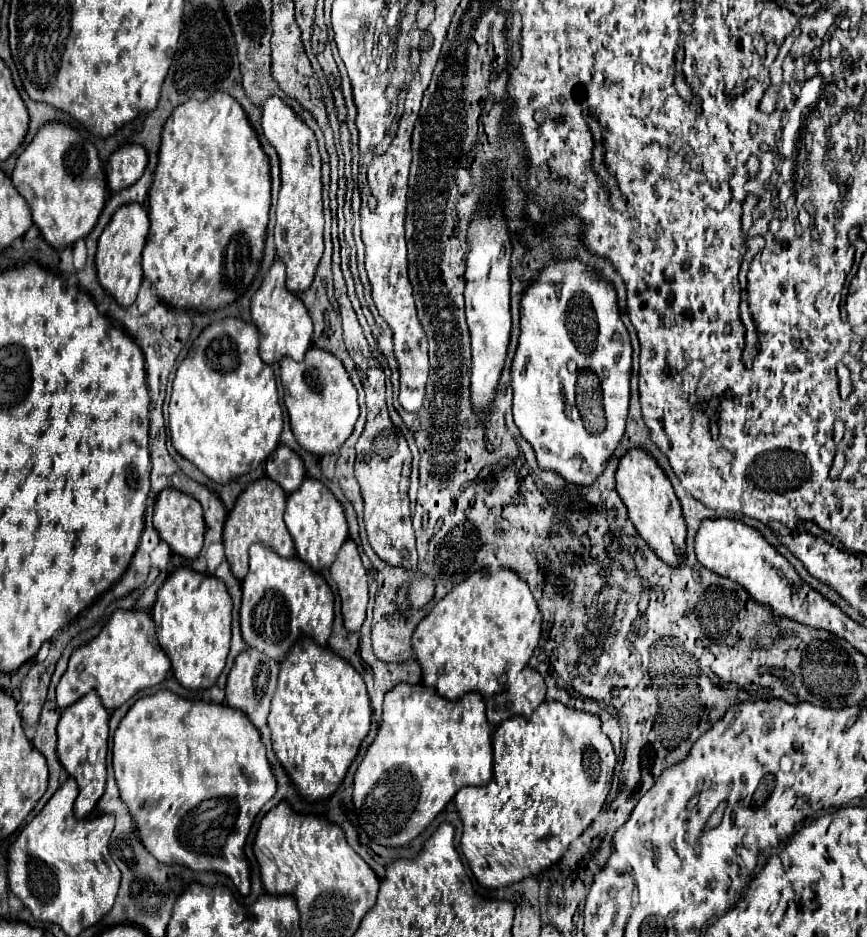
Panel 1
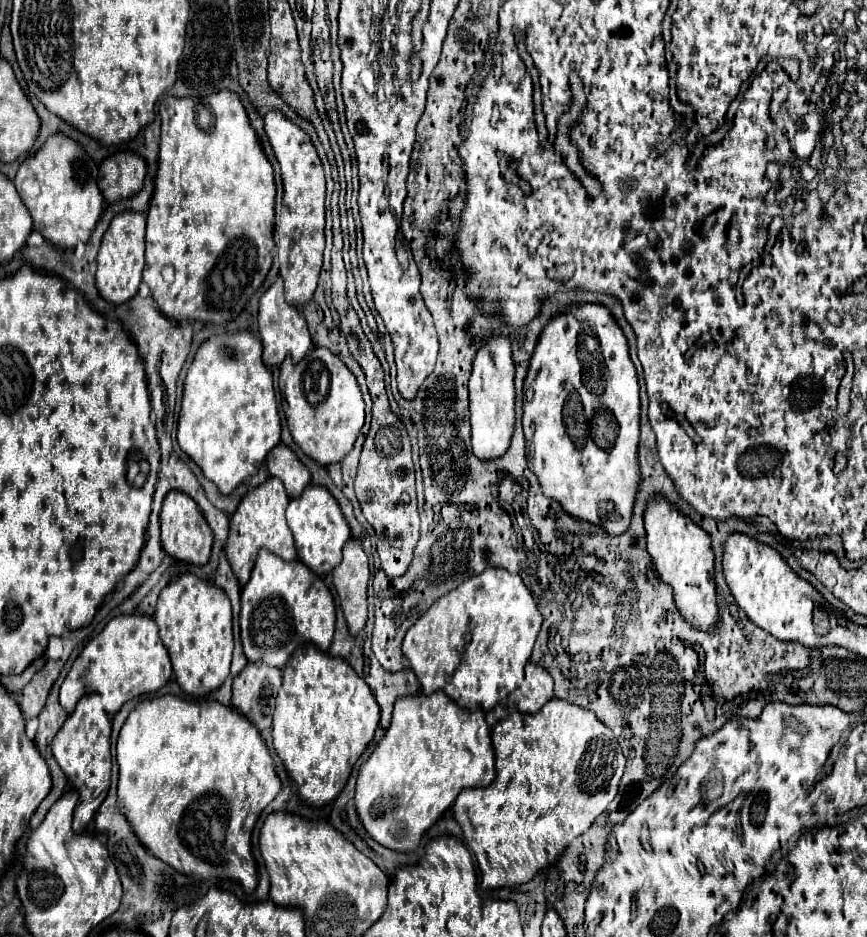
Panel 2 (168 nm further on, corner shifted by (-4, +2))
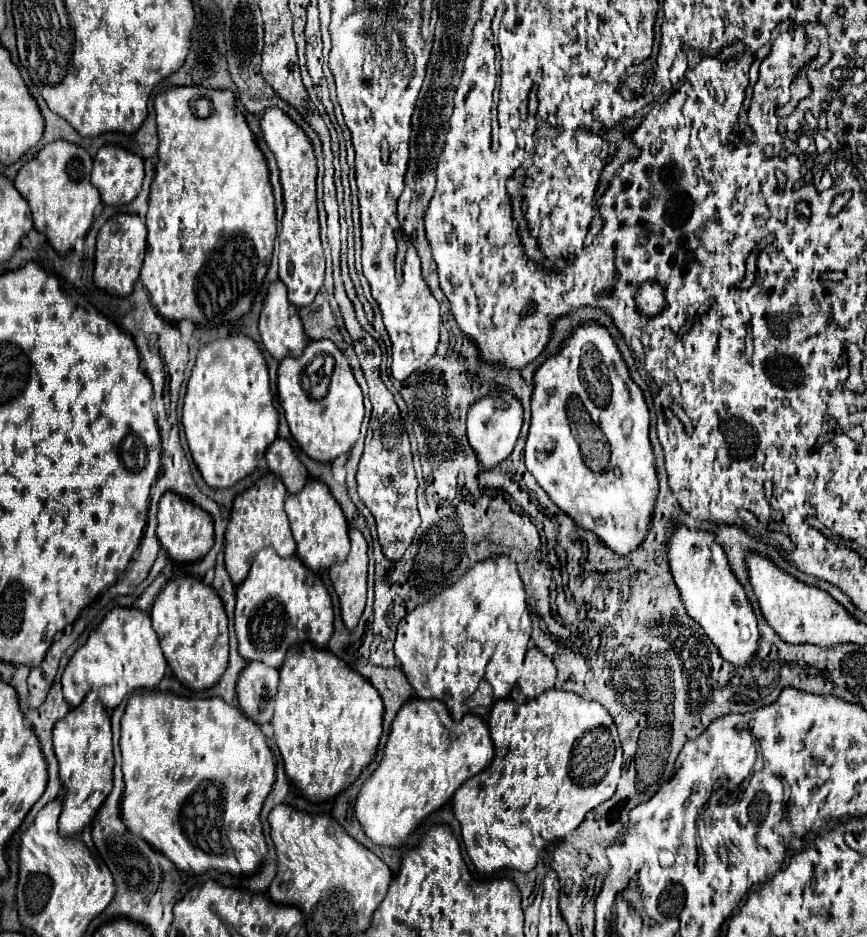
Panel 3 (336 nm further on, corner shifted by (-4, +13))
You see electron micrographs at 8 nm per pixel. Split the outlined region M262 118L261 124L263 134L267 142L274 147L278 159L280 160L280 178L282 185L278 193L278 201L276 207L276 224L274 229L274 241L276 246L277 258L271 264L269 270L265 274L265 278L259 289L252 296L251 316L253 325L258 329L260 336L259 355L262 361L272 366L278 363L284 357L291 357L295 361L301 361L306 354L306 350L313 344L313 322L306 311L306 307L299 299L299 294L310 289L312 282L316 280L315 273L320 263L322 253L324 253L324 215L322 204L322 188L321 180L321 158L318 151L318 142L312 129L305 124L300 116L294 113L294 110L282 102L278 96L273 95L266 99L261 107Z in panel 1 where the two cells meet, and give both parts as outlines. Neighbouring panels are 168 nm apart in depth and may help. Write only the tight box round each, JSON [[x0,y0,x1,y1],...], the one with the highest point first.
[[261,96,325,295],[251,258,313,366]]

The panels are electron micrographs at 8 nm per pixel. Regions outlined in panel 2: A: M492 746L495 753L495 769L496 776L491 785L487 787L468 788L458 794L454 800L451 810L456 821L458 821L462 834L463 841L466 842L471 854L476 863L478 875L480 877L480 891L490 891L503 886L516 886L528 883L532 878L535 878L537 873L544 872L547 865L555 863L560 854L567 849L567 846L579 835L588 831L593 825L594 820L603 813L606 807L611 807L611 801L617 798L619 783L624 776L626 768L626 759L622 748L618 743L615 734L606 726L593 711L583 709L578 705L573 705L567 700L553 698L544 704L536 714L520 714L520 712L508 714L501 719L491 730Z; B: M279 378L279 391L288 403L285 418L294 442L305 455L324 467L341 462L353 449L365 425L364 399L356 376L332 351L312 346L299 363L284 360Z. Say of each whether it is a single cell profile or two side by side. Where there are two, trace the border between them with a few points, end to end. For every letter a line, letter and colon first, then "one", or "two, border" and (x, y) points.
A: one
B: one

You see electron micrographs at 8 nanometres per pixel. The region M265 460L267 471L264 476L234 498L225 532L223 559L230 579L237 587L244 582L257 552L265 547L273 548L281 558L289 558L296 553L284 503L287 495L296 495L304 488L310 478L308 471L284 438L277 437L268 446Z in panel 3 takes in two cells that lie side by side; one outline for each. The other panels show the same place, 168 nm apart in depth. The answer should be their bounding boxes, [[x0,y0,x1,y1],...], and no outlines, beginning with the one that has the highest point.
[[265,437,310,495],[223,471,296,587]]

